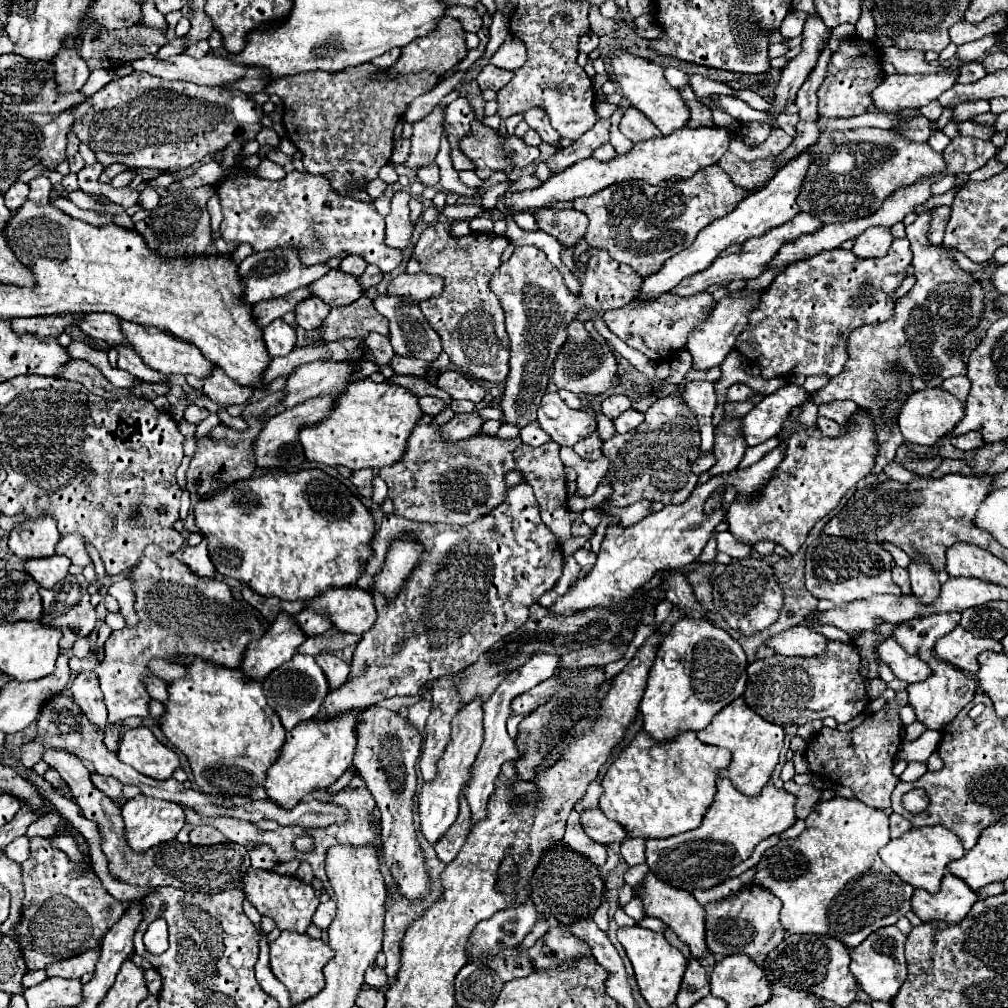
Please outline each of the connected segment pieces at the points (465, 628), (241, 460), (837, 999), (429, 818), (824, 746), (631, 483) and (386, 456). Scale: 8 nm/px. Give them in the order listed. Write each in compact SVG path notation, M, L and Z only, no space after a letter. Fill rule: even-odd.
M526 483L510 487L502 505L498 505L490 515L476 519L464 527L430 525L408 521L398 515L384 515L382 525L372 539L374 555L366 571L362 573L362 579L358 579L356 583L358 589L370 589L374 575L378 575L378 571L382 569L386 547L390 547L390 543L398 539L402 531L414 531L418 535L418 543L426 547L426 555L422 555L422 563L418 563L414 575L406 579L406 587L402 587L402 595L394 599L394 607L386 607L386 599L382 599L382 595L374 597L378 621L370 631L362 635L362 641L356 645L350 665L352 671L346 683L330 691L330 695L324 699L320 707L322 715L334 715L334 711L362 711L380 703L382 699L396 695L418 695L418 689L426 681L454 675L464 667L470 667L496 641L522 627L528 619L528 607L536 603L546 591L550 591L562 575L560 545L552 531L542 523L532 487L528 487Z
M282 391L270 393L270 395L262 397L260 401L246 405L244 411L242 411L242 419L248 423L248 429L236 431L236 429L226 427L224 423L218 423L210 431L208 437L196 441L198 447L196 447L196 453L190 461L190 467L186 471L186 489L188 489L188 493L202 497L206 493L216 491L222 483L232 485L236 481L252 477L256 467L254 467L254 459L250 459L250 443L254 443L254 435L258 435L258 431L262 429L262 423L264 423L264 419L258 419L258 415L262 415L262 411L266 411L266 407L274 407L274 403L278 403L278 399L282 399Z
M788 935L764 961L762 969L766 971L768 981L782 983L786 987L808 991L818 997L830 999L840 1007L848 1007L856 999L858 983L850 975L850 951L842 941L824 935Z
M474 699L474 703L464 705L456 717L452 719L452 737L444 749L444 755L438 759L436 775L432 781L426 781L418 793L418 813L420 813L420 831L426 837L430 845L436 845L436 841L446 835L454 819L458 817L458 797L462 791L462 785L468 781L470 767L480 751L480 745L484 741L484 727L482 727L484 711L480 699Z
M906 689L898 691L894 699L886 701L886 705L880 711L868 715L862 721L862 725L850 733L840 733L838 729L822 727L818 731L818 735L808 743L808 749L806 749L806 759L810 763L812 775L830 779L844 787L850 787L856 793L856 799L860 799L868 807L888 809L890 795L892 795L896 783L900 781L892 773L892 765L898 757L898 749L902 743L902 739L900 739L902 721L898 717L898 711L904 705L908 705Z
M676 395L660 397L648 411L644 423L634 431L624 435L616 433L612 439L602 443L602 453L610 461L608 475L614 495L602 501L604 507L628 507L636 501L660 501L664 505L678 505L688 499L692 489L698 483L698 477L692 473L692 463L700 455L700 435L698 421L690 415L690 407L682 403Z
M372 379L354 381L340 393L330 419L316 427L304 427L300 431L300 443L306 459L322 465L344 465L352 471L360 469L382 469L394 465L406 453L406 441L422 417L418 397L406 387L396 383L374 383Z

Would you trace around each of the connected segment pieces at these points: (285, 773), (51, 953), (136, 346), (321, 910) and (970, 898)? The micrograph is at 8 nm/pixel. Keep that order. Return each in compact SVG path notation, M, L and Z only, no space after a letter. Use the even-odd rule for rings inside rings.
M342 713L334 719L308 719L286 733L280 757L266 773L266 797L282 809L292 809L308 793L330 787L346 769L352 767L356 749L354 725L360 713Z
M34 837L30 839L30 847L32 855L22 863L26 897L22 905L22 921L18 923L18 943L28 969L36 971L58 959L68 959L98 947L102 935L122 917L124 905L102 887L94 871L78 871L78 867L74 867L74 863L70 863L70 859L46 839Z
M122 321L122 333L126 335L126 339L130 341L132 349L142 357L142 361L152 367L154 371L160 371L160 373L176 373L176 375L194 375L194 377L206 377L210 375L210 371L214 369L214 365L210 361L206 361L202 355L200 355L200 349L194 347L192 343L186 343L178 337L172 337L160 329L154 329L154 327L142 327L142 325L134 325L130 321Z
M330 897L328 903L320 903L318 905L312 923L318 925L320 929L328 929L330 923L332 923L332 919L334 919L334 915L336 915L336 903L334 903L334 897Z
M946 873L942 879L942 887L936 895L926 893L924 889L916 889L912 895L912 911L924 921L948 921L958 923L968 915L974 901L978 901L976 893L958 877Z

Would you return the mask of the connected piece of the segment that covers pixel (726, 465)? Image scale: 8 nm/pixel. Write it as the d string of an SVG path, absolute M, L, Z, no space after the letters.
M730 419L730 423L720 423L716 427L714 455L716 465L710 469L710 475L720 475L734 471L744 457L746 443L742 443L742 435L738 435L738 427L742 427L742 419Z

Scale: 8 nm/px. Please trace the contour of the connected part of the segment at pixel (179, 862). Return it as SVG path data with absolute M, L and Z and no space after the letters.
M46 751L42 755L42 761L54 767L62 775L62 779L68 783L74 801L82 809L82 815L98 823L98 829L102 835L102 851L108 859L108 869L112 875L120 877L120 881L130 883L130 885L142 885L142 887L176 887L182 891L206 893L206 895L240 887L244 873L250 867L250 857L248 857L246 847L238 843L198 847L190 843L182 845L180 841L174 839L170 843L160 843L158 847L150 847L146 853L134 853L126 845L120 805L116 805L112 799L108 799L106 795L102 795L102 791L94 787L90 779L90 771L84 767L84 763L66 751Z

